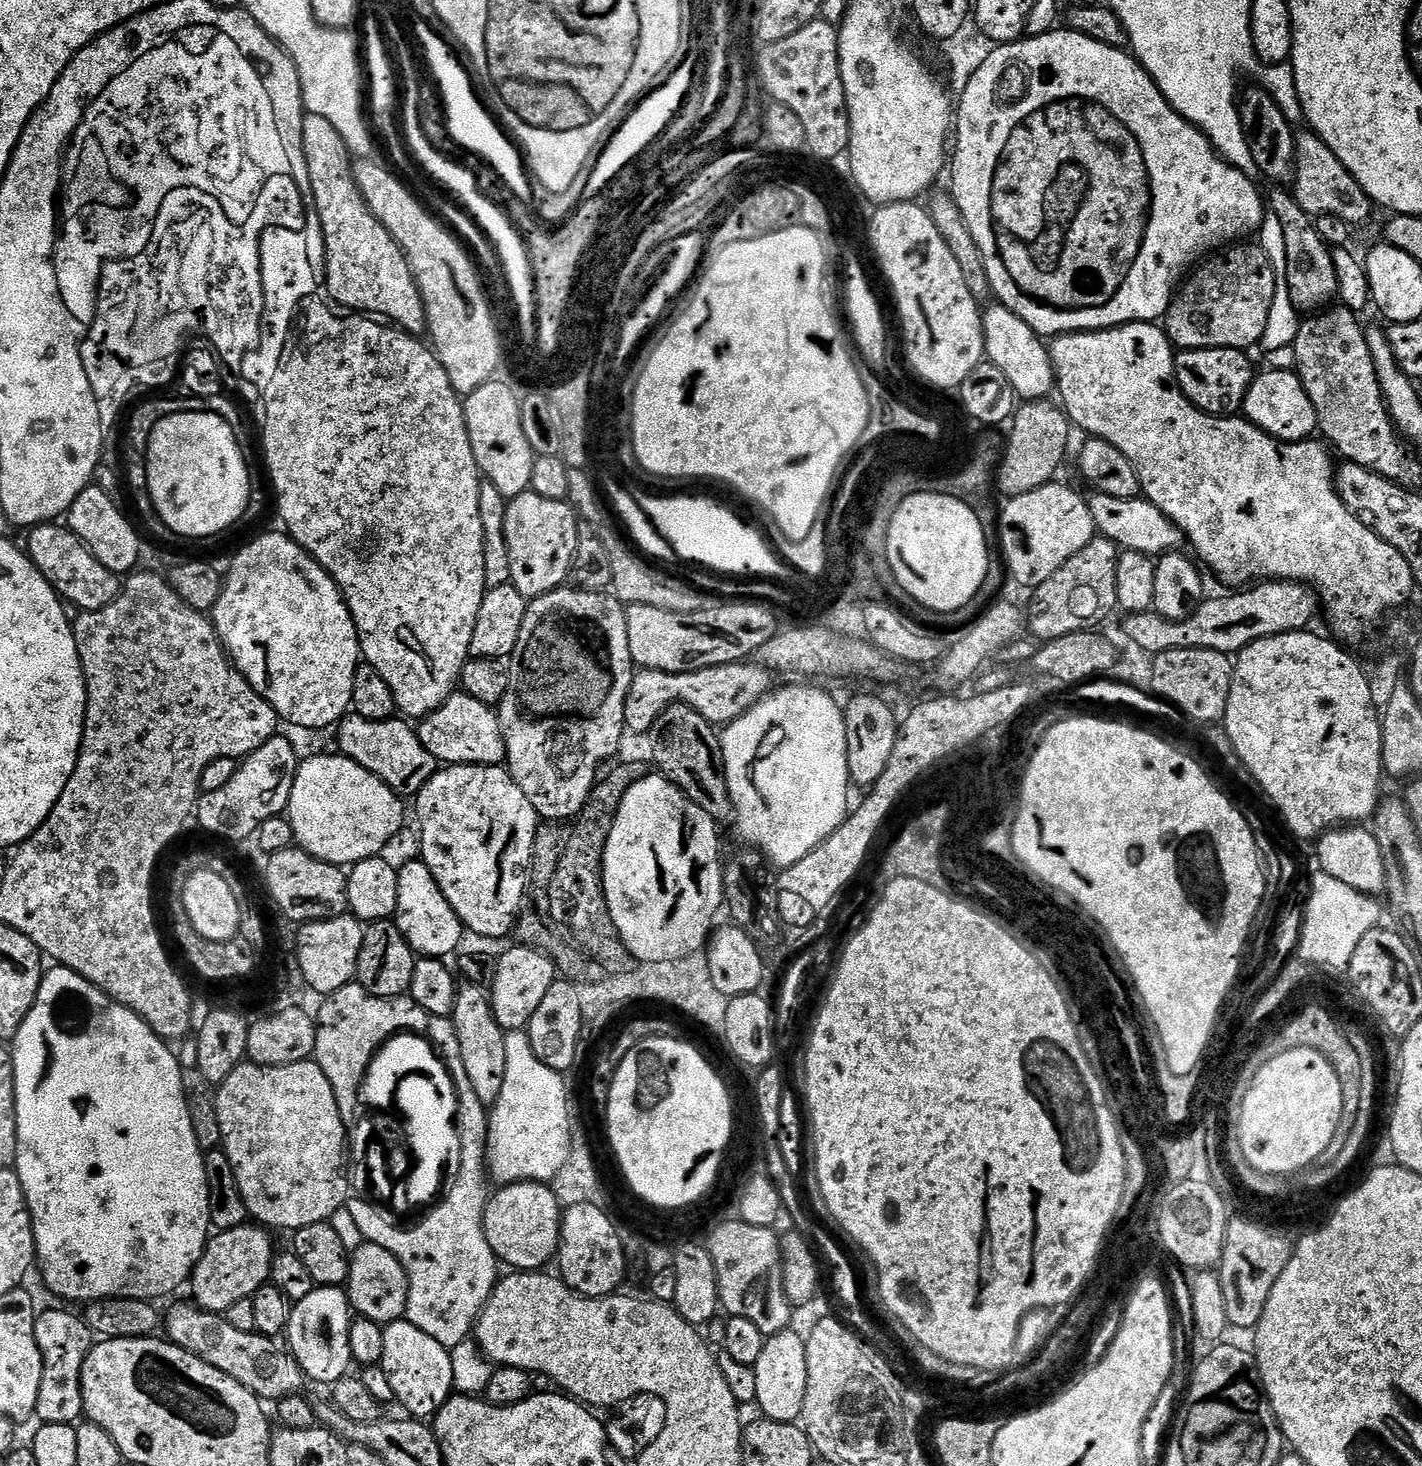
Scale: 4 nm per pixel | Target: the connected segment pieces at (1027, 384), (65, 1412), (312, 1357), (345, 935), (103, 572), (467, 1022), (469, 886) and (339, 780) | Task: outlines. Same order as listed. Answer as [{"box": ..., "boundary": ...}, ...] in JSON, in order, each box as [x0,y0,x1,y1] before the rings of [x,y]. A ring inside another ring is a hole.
[{"box":[983,306,1056,401],"boundary":[[[988,306],[983,309],[984,355],[987,363],[993,364],[1014,386],[1021,401],[1042,400],[1048,391],[1056,388],[1056,372],[1052,369],[1052,353],[1049,345],[1036,335],[1018,314],[1003,306]]]},{"box":[36,1308,94,1425],"boundary":[[[52,1308],[49,1312],[41,1311],[36,1318],[36,1337],[44,1359],[36,1416],[45,1424],[75,1425],[84,1416],[82,1368],[92,1349],[94,1333],[77,1313],[76,1316]]]},{"box":[285,1287,353,1386],"boundary":[[[317,1287],[292,1308],[288,1329],[285,1332],[289,1353],[299,1362],[300,1369],[312,1383],[331,1386],[346,1376],[353,1365],[350,1354],[349,1326],[352,1308],[347,1291],[334,1287]]]},{"box":[294,914,365,998],"boundary":[[[351,914],[299,925],[294,957],[309,989],[321,992],[321,997],[327,998],[355,981],[364,930],[365,925]]]},{"box":[26,523,121,612],"boundary":[[[63,523],[38,524],[27,536],[26,551],[32,563],[69,605],[77,604],[80,612],[93,612],[110,606],[110,602],[120,596],[121,577],[106,570],[106,566],[102,566],[102,562],[98,562],[98,558],[94,558],[94,554]]]},{"box":[450,983,506,1106],"boundary":[[[461,983],[450,1019],[458,1038],[458,1050],[462,1050],[466,1078],[470,1078],[470,1086],[474,1086],[474,1094],[478,1094],[480,1101],[491,1106],[502,1094],[502,1081],[506,1078],[506,1033],[494,1018],[489,993],[476,984]]]},{"box":[414,764,538,940],"boundary":[[[453,764],[437,770],[430,778],[430,782],[426,782],[426,786],[422,786],[422,790],[416,793],[414,803],[416,803],[416,820],[420,823],[421,853],[419,852],[419,855],[422,857],[424,865],[430,870],[430,874],[434,874],[446,902],[450,902],[450,906],[458,914],[460,923],[471,935],[473,932],[476,936],[489,936],[492,940],[502,939],[507,932],[509,935],[516,927],[517,919],[522,911],[520,903],[526,900],[526,893],[530,888],[532,851],[534,850],[534,838],[538,827],[536,811],[534,806],[530,806],[526,794],[522,794],[522,790],[518,790],[518,786],[512,780],[512,775],[503,767],[486,764]]]},{"box":[286,754,405,866],"boundary":[[[339,754],[333,756],[312,756],[299,761],[294,786],[290,790],[286,819],[292,827],[293,841],[327,864],[351,866],[371,856],[379,856],[384,847],[395,838],[404,824],[405,801],[397,796],[386,782],[382,782],[370,770],[358,766],[358,762],[347,760]]]}]

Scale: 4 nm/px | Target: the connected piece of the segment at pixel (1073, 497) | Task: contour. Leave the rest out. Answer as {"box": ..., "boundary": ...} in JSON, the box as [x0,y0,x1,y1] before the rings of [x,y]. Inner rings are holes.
{"box":[998,482,1098,590],"boundary":[[[1061,482],[1043,484],[1038,490],[1030,490],[1030,494],[1013,496],[1007,501],[1005,508],[1001,507],[998,512],[998,523],[1000,525],[1000,548],[1004,552],[1004,566],[1009,577],[1012,576],[1027,590],[1034,590],[1050,574],[1062,570],[1082,546],[1086,546],[1098,534],[1094,514],[1090,514],[1090,506],[1087,499],[1079,496],[1072,488],[1067,488]]]}

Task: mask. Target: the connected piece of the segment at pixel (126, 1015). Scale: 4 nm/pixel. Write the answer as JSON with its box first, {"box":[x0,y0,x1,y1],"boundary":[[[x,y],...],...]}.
{"box":[11,966,212,1302],"boundary":[[[52,966],[45,971],[44,981],[38,990],[38,998],[34,1002],[26,1022],[22,1022],[22,1030],[18,1030],[15,1041],[11,1045],[12,1065],[16,1070],[16,1113],[18,1114],[18,1154],[16,1155],[14,1171],[20,1175],[20,1181],[28,1199],[28,1209],[32,1215],[32,1229],[36,1239],[36,1259],[38,1268],[44,1271],[44,1284],[54,1295],[61,1296],[64,1300],[91,1302],[93,1300],[113,1300],[114,1298],[134,1298],[135,1300],[159,1301],[159,1296],[168,1296],[175,1288],[180,1288],[183,1284],[185,1287],[191,1281],[192,1271],[202,1258],[204,1247],[208,1245],[212,1223],[210,1222],[210,1198],[208,1197],[206,1170],[204,1169],[204,1152],[201,1151],[198,1138],[195,1136],[194,1126],[191,1125],[190,1110],[188,1109],[189,1097],[186,1095],[186,1091],[184,1092],[185,1073],[180,1067],[177,1053],[173,1049],[171,1052],[168,1048],[171,1047],[152,1031],[152,1027],[141,1016],[134,1014],[126,1006],[116,1003],[105,992],[98,990],[90,982],[86,982],[86,978],[82,978],[74,970],[63,966]]]}

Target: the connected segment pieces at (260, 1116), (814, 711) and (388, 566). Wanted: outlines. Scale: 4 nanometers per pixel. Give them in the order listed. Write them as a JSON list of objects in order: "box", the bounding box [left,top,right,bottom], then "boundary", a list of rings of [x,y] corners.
[{"box":[215,1059,350,1230],"boundary":[[[315,1059],[269,1068],[245,1062],[239,1064],[215,1092],[222,1151],[234,1166],[238,1190],[242,1190],[249,1217],[255,1223],[269,1230],[295,1230],[331,1221],[332,1215],[345,1207],[350,1196],[350,1180],[346,1175],[346,1129],[330,1078],[326,1078]]]},{"box":[720,688,850,870],"boundary":[[[780,688],[768,693],[763,700],[758,701],[754,707],[746,714],[742,714],[737,720],[732,721],[723,729],[720,737],[720,749],[724,755],[724,773],[728,779],[728,789],[732,799],[734,809],[734,821],[736,828],[740,831],[740,836],[745,840],[745,845],[764,853],[769,861],[772,860],[785,870],[798,863],[811,851],[813,851],[828,836],[834,834],[850,813],[848,806],[848,755],[846,754],[846,722],[844,721],[844,708],[836,705],[836,700],[828,692],[823,692],[820,688]]]},{"box":[262,315,488,718],"boundary":[[[371,315],[359,316],[357,320],[334,320],[332,318],[332,322],[324,322],[324,330],[322,328],[293,329],[295,332],[314,332],[314,334],[326,332],[326,336],[330,334],[330,344],[294,344],[292,339],[287,337],[284,343],[283,358],[279,362],[279,370],[274,373],[270,386],[266,386],[262,390],[262,396],[264,396],[264,464],[268,467],[266,476],[270,481],[271,491],[274,493],[274,504],[276,500],[277,506],[280,507],[280,516],[284,519],[285,526],[283,525],[283,527],[286,529],[287,535],[291,536],[301,548],[307,550],[332,575],[332,581],[339,586],[345,602],[348,603],[350,614],[354,618],[354,626],[358,630],[360,654],[363,663],[374,666],[374,670],[378,670],[378,674],[382,674],[386,686],[390,686],[390,694],[394,694],[397,713],[404,718],[413,718],[412,716],[423,718],[434,710],[438,710],[438,706],[445,704],[457,691],[460,683],[460,671],[464,669],[464,664],[470,659],[468,651],[470,650],[470,642],[474,638],[474,626],[478,622],[478,610],[482,606],[482,598],[488,588],[484,531],[482,530],[482,506],[480,505],[480,482],[482,477],[478,462],[474,458],[474,446],[470,446],[470,434],[466,430],[463,399],[460,393],[454,390],[454,386],[450,382],[450,374],[446,374],[446,370],[442,366],[442,362],[436,357],[435,351],[423,339],[420,341],[420,338],[415,335],[395,326],[389,326]]]}]

